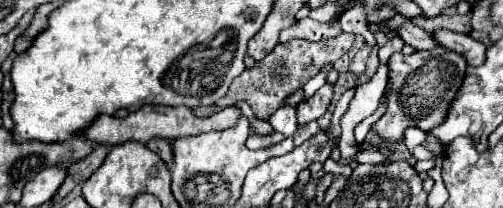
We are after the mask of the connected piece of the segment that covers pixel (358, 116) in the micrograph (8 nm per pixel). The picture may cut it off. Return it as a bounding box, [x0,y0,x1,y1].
[339,64,387,156]

